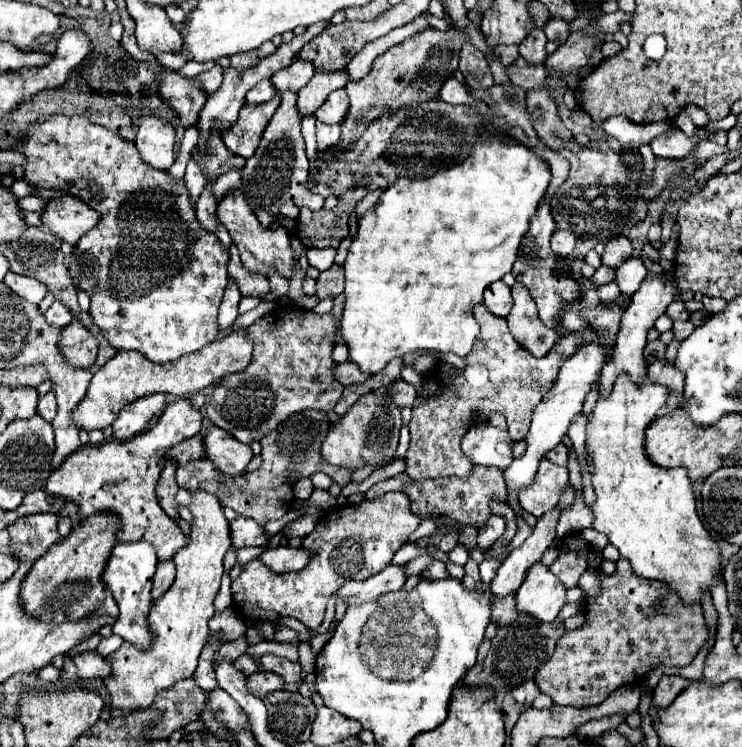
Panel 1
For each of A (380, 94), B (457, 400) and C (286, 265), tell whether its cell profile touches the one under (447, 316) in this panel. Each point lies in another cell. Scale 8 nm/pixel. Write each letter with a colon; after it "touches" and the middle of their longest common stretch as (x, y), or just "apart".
A: touches (442, 85)
B: touches (475, 339)
C: apart

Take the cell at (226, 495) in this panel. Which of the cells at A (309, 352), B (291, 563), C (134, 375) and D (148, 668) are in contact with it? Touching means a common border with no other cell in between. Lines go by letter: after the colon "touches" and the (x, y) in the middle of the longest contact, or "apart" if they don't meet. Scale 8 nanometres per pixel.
A: touches (287, 418)
B: apart
C: apart
D: touches (210, 492)

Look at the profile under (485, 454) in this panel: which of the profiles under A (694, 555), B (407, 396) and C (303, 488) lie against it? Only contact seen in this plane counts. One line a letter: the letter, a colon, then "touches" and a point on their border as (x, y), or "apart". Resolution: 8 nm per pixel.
A: apart
B: apart
C: apart

